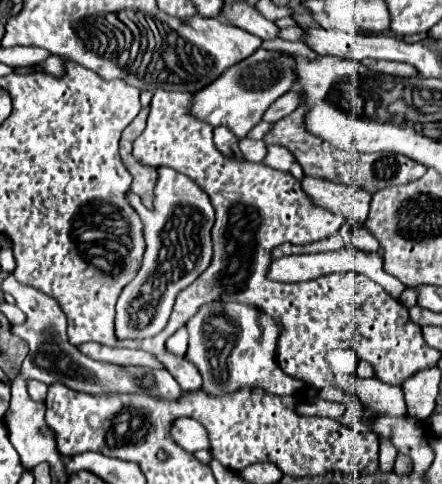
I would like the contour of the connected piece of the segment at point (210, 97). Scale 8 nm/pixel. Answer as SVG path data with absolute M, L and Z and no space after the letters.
M258 49L252 53L248 59L232 65L222 77L218 77L212 85L204 87L194 95L190 111L218 127L226 125L238 139L244 139L248 131L262 121L264 111L284 93L288 93L296 83L296 73L294 73L294 57L282 51L266 51Z

